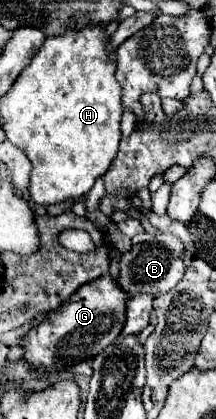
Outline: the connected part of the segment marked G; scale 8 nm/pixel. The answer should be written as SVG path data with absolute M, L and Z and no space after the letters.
M102 275L92 283L84 283L84 287L80 287L80 291L76 291L76 295L68 299L68 303L52 311L52 315L48 315L48 319L44 319L40 327L34 327L26 335L26 339L22 341L24 359L34 369L38 369L38 365L44 365L46 371L50 371L54 369L54 365L68 367L98 355L122 333L126 321L126 305L128 293L110 275Z

